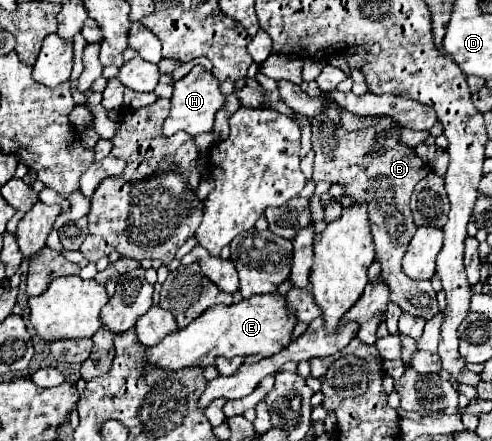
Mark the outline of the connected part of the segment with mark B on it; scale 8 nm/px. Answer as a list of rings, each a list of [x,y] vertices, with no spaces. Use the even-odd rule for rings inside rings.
[[[330,97],[326,99],[330,103],[330,107],[326,107],[326,115],[312,119],[312,149],[316,151],[312,179],[316,183],[322,179],[330,183],[338,183],[344,187],[344,193],[348,197],[356,199],[356,203],[368,203],[372,235],[376,245],[376,261],[382,265],[382,279],[386,279],[390,287],[390,301],[400,305],[402,311],[422,317],[424,321],[430,321],[434,315],[440,313],[436,291],[432,289],[430,281],[414,283],[414,279],[406,279],[400,265],[408,249],[408,243],[416,231],[412,221],[412,211],[408,205],[410,195],[416,183],[430,173],[430,167],[414,153],[414,149],[402,145],[396,137],[384,141],[370,141],[370,135],[384,133],[384,123],[394,123],[390,117],[380,117],[378,123],[370,129],[362,129],[354,133],[342,131],[342,127],[334,123],[334,119],[338,119],[338,115],[334,115],[334,111],[338,111],[338,105]],[[376,143],[386,147],[384,155],[368,157],[370,147],[374,147]]]

